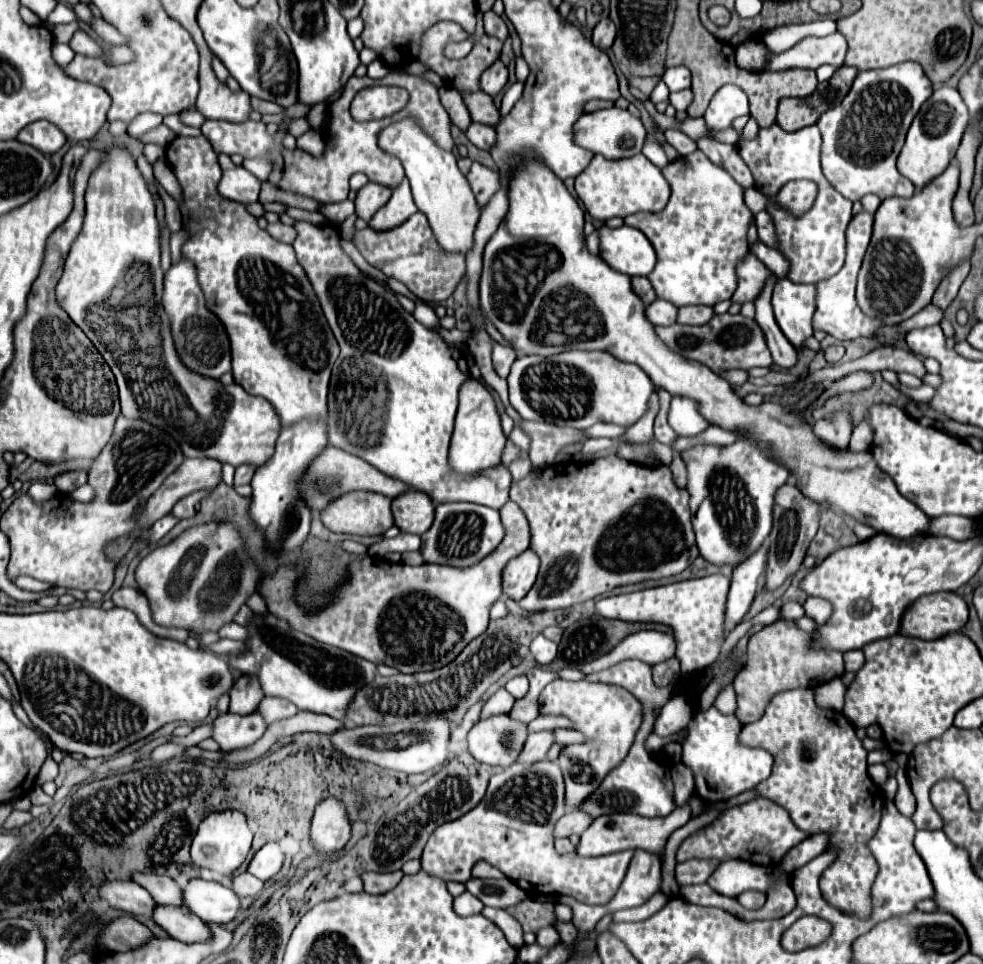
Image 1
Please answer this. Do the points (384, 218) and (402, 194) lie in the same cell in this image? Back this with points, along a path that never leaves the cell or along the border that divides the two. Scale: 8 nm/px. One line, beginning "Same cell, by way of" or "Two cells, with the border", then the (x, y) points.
Same cell, by way of (394, 208)

